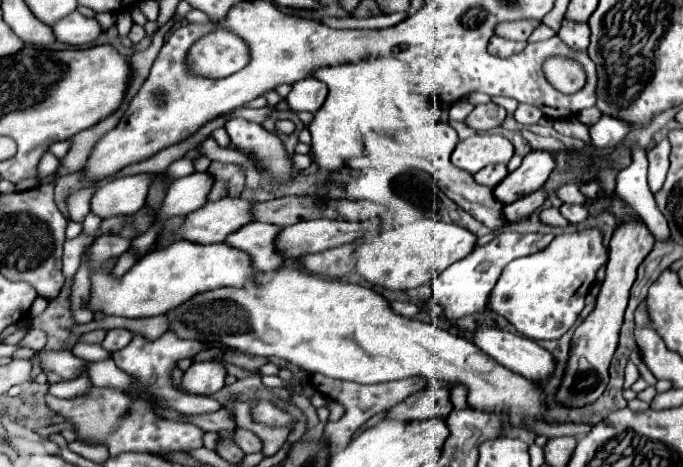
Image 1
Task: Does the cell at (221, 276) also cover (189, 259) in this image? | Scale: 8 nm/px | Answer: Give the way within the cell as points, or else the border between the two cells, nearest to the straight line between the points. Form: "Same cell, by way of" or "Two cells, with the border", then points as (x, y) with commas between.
Same cell, by way of (211, 259)

